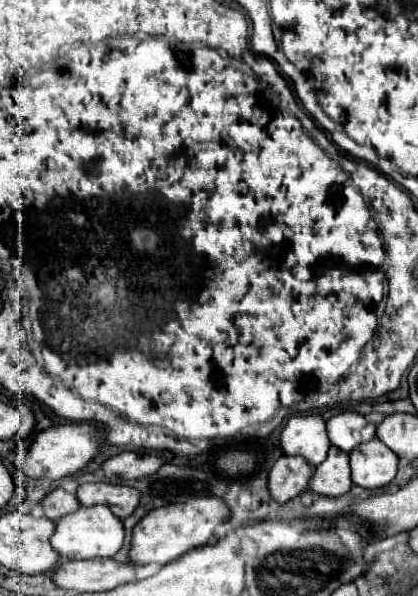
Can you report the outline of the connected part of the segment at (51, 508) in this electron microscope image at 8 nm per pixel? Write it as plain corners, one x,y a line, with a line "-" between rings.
58,487
58,489
54,489
50,495
44,497
42,507
44,507
44,513
46,513
48,519
60,521
64,515
74,513
74,511
80,507
80,503
78,503
76,495
72,495
72,493
68,493
68,491
64,491
62,487

